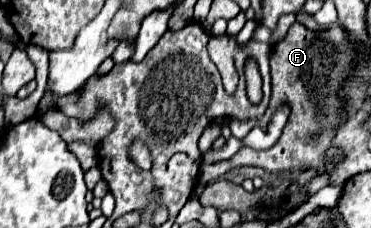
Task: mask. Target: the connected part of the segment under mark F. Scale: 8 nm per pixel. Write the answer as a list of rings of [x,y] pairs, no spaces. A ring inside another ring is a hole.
[[[295,22],[289,28],[287,36],[279,44],[275,44],[271,52],[271,82],[275,92],[271,94],[271,102],[265,116],[259,120],[245,120],[245,122],[231,118],[231,124],[229,124],[231,134],[243,140],[253,126],[267,126],[275,110],[287,104],[291,108],[291,114],[279,142],[269,150],[253,150],[249,146],[241,146],[239,152],[227,160],[213,162],[213,164],[203,162],[203,166],[199,168],[199,184],[205,186],[221,178],[225,172],[239,166],[259,166],[275,174],[297,174],[305,168],[325,172],[331,166],[337,166],[339,162],[343,162],[341,150],[337,150],[337,154],[331,160],[327,160],[325,154],[331,148],[335,130],[341,126],[341,122],[349,118],[345,114],[345,98],[341,90],[351,70],[355,70],[355,60],[351,58],[351,46],[347,46],[347,34],[343,34],[343,28],[339,24],[327,30],[313,32],[303,24]]]

